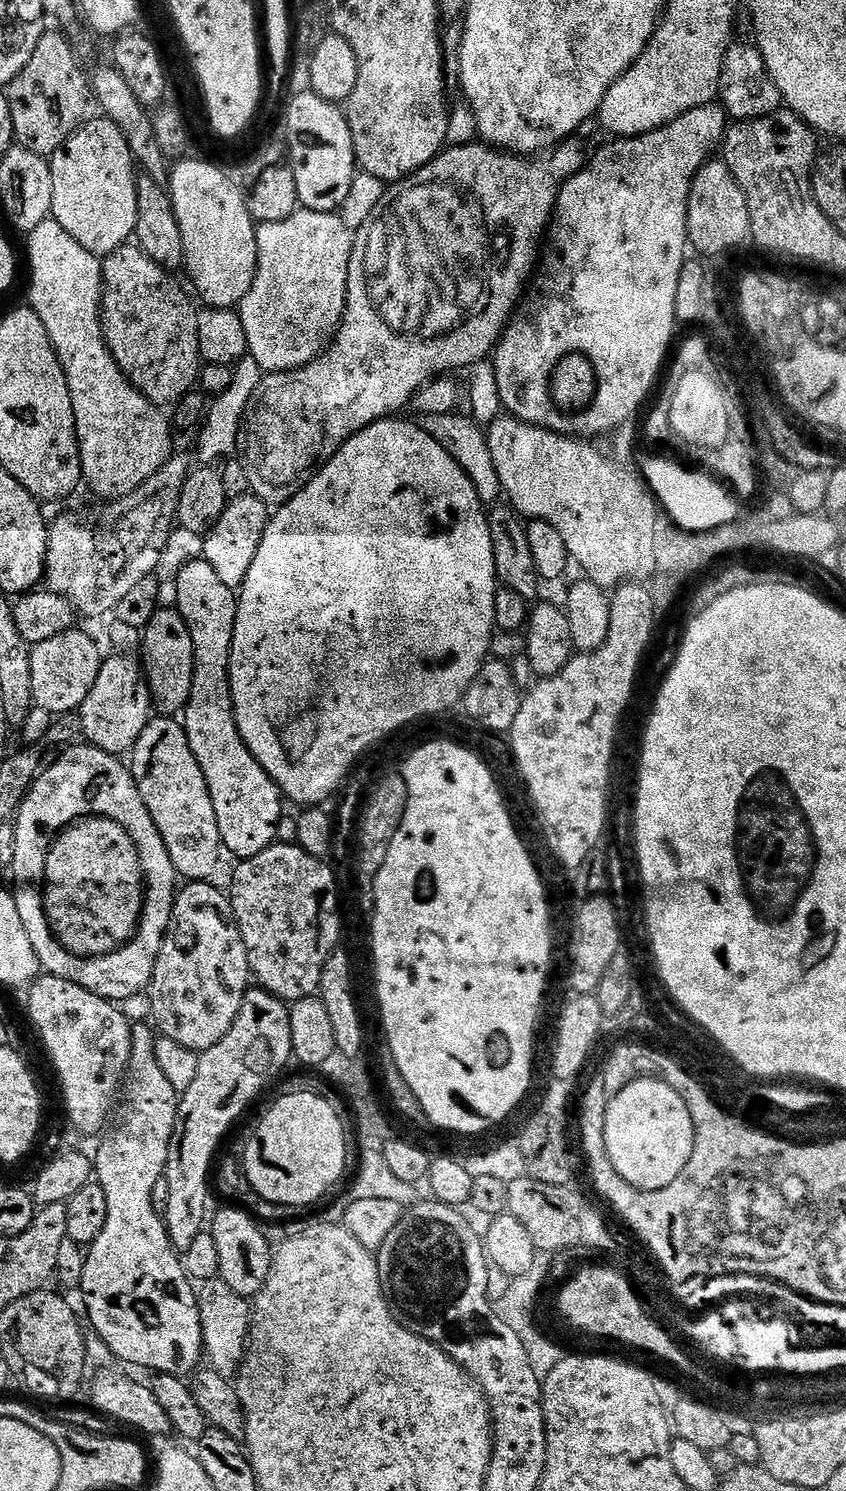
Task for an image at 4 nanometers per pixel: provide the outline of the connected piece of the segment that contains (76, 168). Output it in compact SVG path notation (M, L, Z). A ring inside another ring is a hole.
M97 118L84 124L57 152L50 157L54 174L54 202L51 219L56 220L78 242L94 255L106 258L111 252L125 247L135 237L138 222L138 164L118 125L107 118Z

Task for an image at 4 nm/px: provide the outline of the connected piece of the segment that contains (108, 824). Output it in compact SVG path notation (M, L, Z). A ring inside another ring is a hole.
M86 816L82 820L76 821L75 824L68 825L61 831L60 835L52 841L46 853L46 866L44 867L44 875L42 877L42 895L44 897L43 915L48 915L48 924L51 935L56 937L59 947L65 952L73 952L76 956L106 956L111 952L117 952L119 948L123 948L125 944L131 942L136 937L136 929L140 926L140 916L144 913L144 894L146 885L144 883L144 870L140 855L138 854L138 846L134 842L134 838L130 838L130 834L118 822L107 820L105 816Z

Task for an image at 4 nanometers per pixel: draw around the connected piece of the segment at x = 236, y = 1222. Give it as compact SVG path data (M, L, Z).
M224 1206L224 1209L218 1212L215 1213L210 1224L210 1233L218 1252L218 1276L238 1295L255 1297L256 1293L264 1289L272 1273L273 1245L268 1245L268 1240L260 1229L263 1227L243 1208Z

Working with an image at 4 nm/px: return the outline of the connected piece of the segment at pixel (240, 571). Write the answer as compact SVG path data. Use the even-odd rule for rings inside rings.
M247 494L241 500L233 499L224 509L222 518L218 520L203 537L202 557L233 590L244 587L246 574L250 574L250 566L254 562L254 554L258 554L258 546L266 534L266 526L270 519L269 505L265 504L255 494Z

